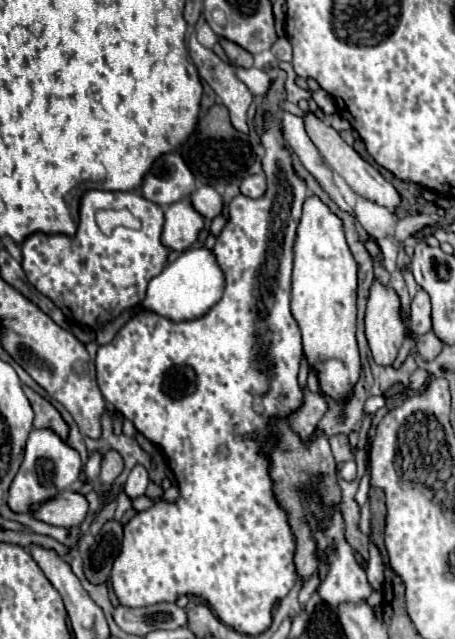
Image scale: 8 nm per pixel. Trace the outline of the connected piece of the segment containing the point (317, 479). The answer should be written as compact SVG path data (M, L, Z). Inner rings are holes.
M310 390L304 392L304 404L302 408L290 416L288 420L282 420L276 424L278 434L278 446L272 450L272 480L274 480L274 492L280 500L280 504L288 512L290 528L298 540L296 548L296 568L302 578L310 578L310 574L320 564L318 554L318 542L314 538L314 526L312 526L312 510L306 502L306 494L318 494L322 496L320 504L324 508L324 518L318 520L318 528L324 530L330 526L332 514L336 512L336 506L340 504L340 488L336 484L336 464L330 452L328 442L314 442L314 430L322 414L326 412L326 400L320 394L310 394Z

